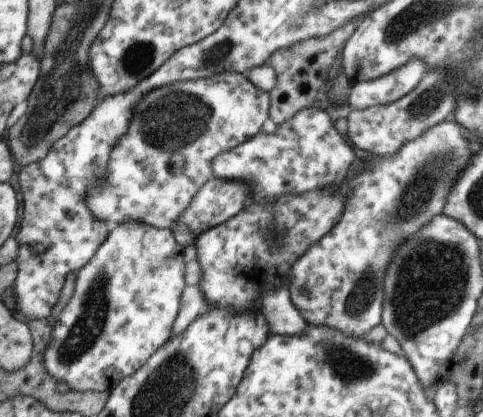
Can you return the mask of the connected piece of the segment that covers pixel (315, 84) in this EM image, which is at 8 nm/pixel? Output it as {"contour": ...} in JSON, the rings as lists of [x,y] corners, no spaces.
{"contour":[[[348,21],[347,24],[337,28],[328,36],[310,38],[293,44],[288,48],[281,48],[273,53],[266,65],[271,66],[276,72],[276,86],[270,91],[270,125],[282,126],[289,122],[301,110],[311,107],[319,93],[319,87],[325,83],[334,68],[340,67],[342,49],[345,42],[355,33],[359,21]]]}

